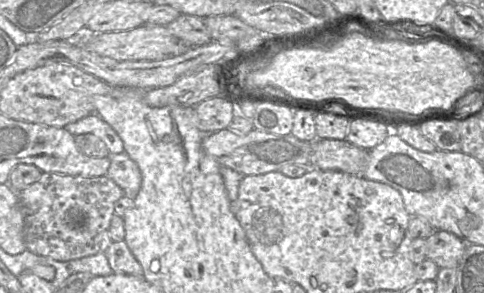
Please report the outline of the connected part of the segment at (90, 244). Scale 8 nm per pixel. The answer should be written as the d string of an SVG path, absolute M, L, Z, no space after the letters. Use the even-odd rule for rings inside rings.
M44 172L37 182L16 193L23 214L26 250L60 262L106 251L112 242L109 227L114 205L125 195L106 175L85 178Z

